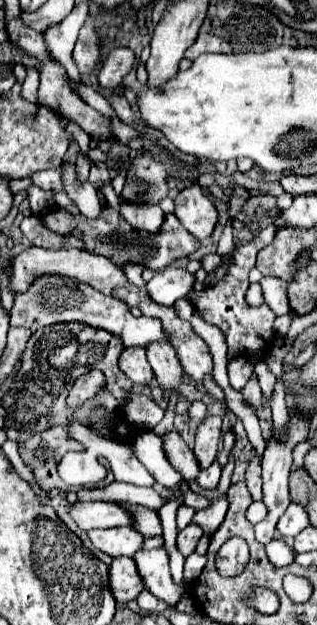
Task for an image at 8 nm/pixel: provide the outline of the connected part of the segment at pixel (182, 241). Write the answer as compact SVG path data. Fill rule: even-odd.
M103 204L101 216L97 220L89 220L83 214L71 216L67 210L61 210L61 208L57 210L55 208L51 214L47 214L43 218L43 222L45 222L47 228L51 228L53 232L59 232L59 234L69 234L73 228L81 228L83 234L85 234L83 240L87 244L87 250L91 254L99 254L99 256L109 258L117 266L125 264L125 262L141 262L151 270L163 270L165 266L177 262L179 258L185 258L185 256L197 252L199 246L201 246L199 240L195 240L195 236L191 236L181 226L181 222L175 218L175 214L165 216L163 228L159 230L157 236L147 236L145 232L139 232L139 230L131 228L131 224L127 224L121 216L117 216L117 212L113 208L109 208L107 204Z

